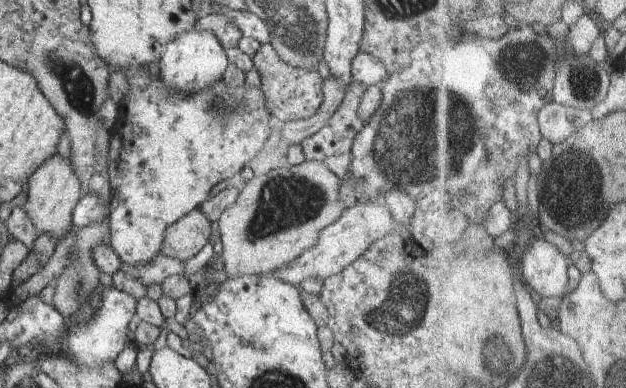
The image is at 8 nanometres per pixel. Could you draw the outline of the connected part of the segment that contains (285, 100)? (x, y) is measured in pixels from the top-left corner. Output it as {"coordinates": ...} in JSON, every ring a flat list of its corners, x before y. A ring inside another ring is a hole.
{"coordinates":[[262,43,252,57,253,66,261,78,260,89,265,95,265,108,270,116,277,116,285,121,311,118,323,102,324,80,317,69,293,67,279,59,278,48,272,43]]}

